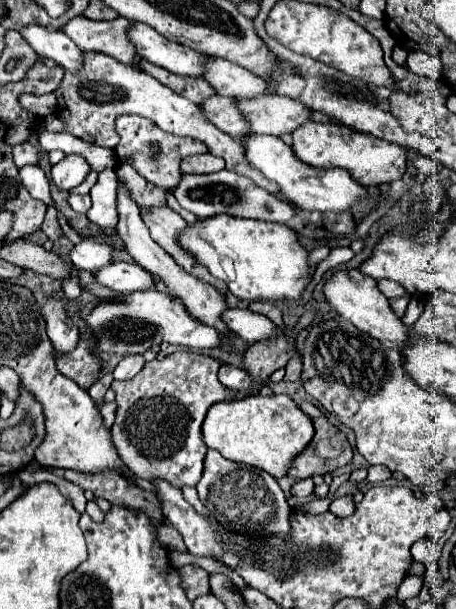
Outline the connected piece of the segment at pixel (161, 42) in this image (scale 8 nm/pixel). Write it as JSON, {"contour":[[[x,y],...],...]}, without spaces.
{"contour":[[[135,23],[129,31],[129,39],[135,43],[137,53],[143,59],[147,59],[171,73],[177,73],[177,75],[203,77],[205,63],[209,57],[205,57],[203,53],[199,53],[191,47],[165,39],[153,27]]]}

